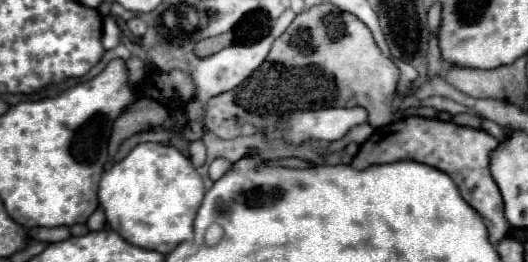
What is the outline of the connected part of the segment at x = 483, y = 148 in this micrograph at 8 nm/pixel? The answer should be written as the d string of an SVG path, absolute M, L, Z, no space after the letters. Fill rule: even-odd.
M407 116L405 120L391 122L383 128L377 128L371 134L371 138L365 144L361 144L359 154L355 156L351 166L355 170L365 170L375 164L393 164L401 160L413 160L449 174L451 180L457 184L465 202L481 214L489 232L489 242L499 244L507 236L509 224L503 216L503 206L499 204L499 188L493 182L493 176L489 172L489 156L493 154L493 150L497 150L497 146L499 146L499 140L483 130L457 126L449 120Z

